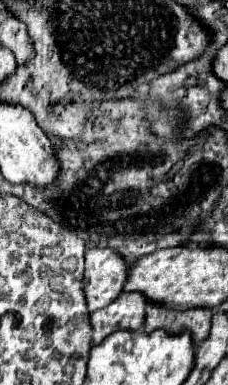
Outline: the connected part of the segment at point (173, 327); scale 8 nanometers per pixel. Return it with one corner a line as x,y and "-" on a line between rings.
148,303
146,305
144,331
152,333
156,329
164,329
168,335
190,331
192,341
200,343
210,333
210,321
212,321
212,311
210,309
174,311
174,309
166,309
162,305

